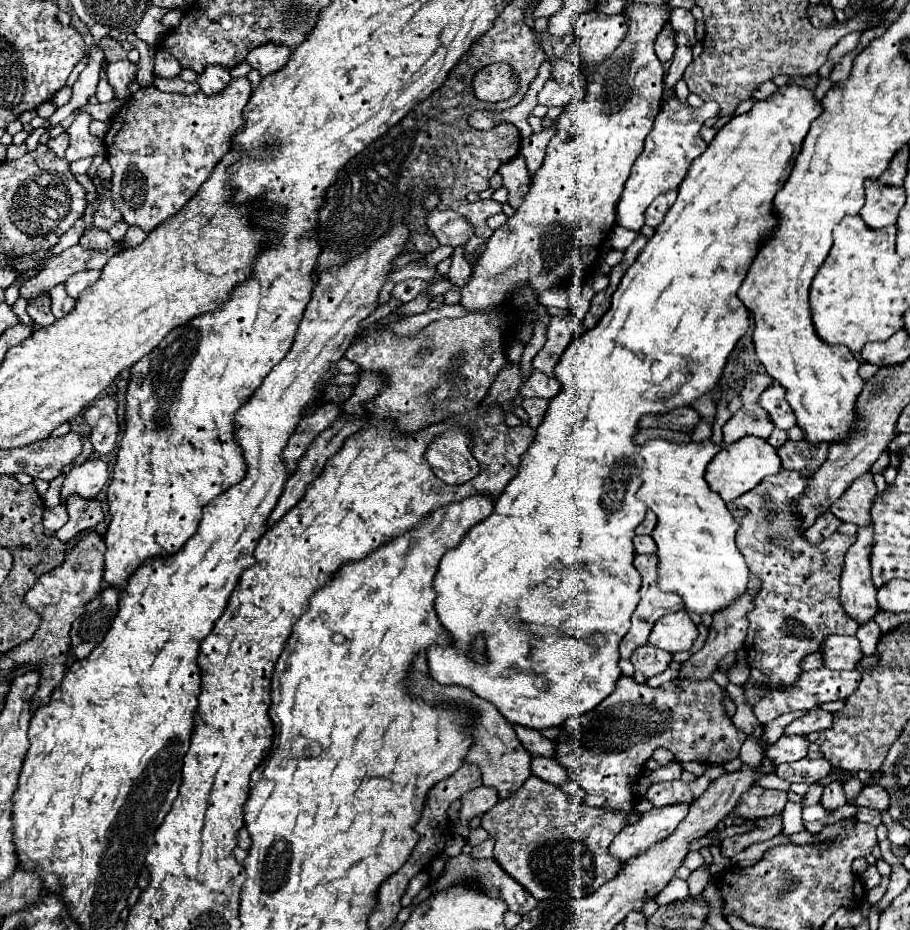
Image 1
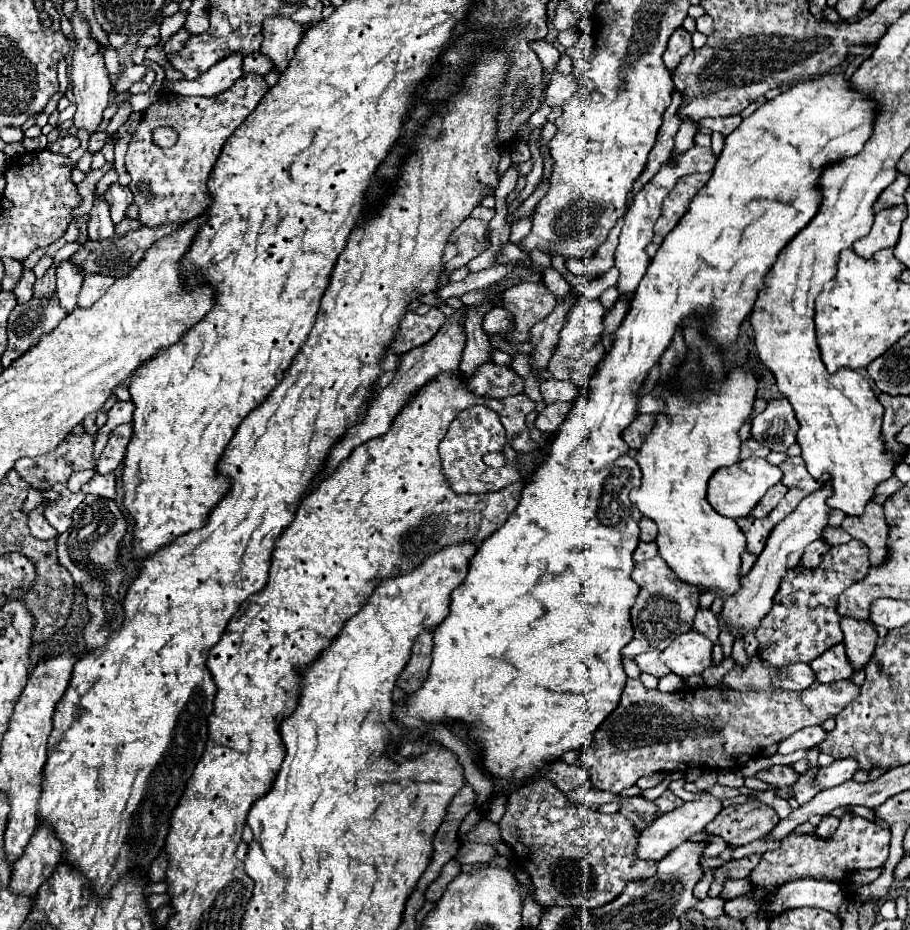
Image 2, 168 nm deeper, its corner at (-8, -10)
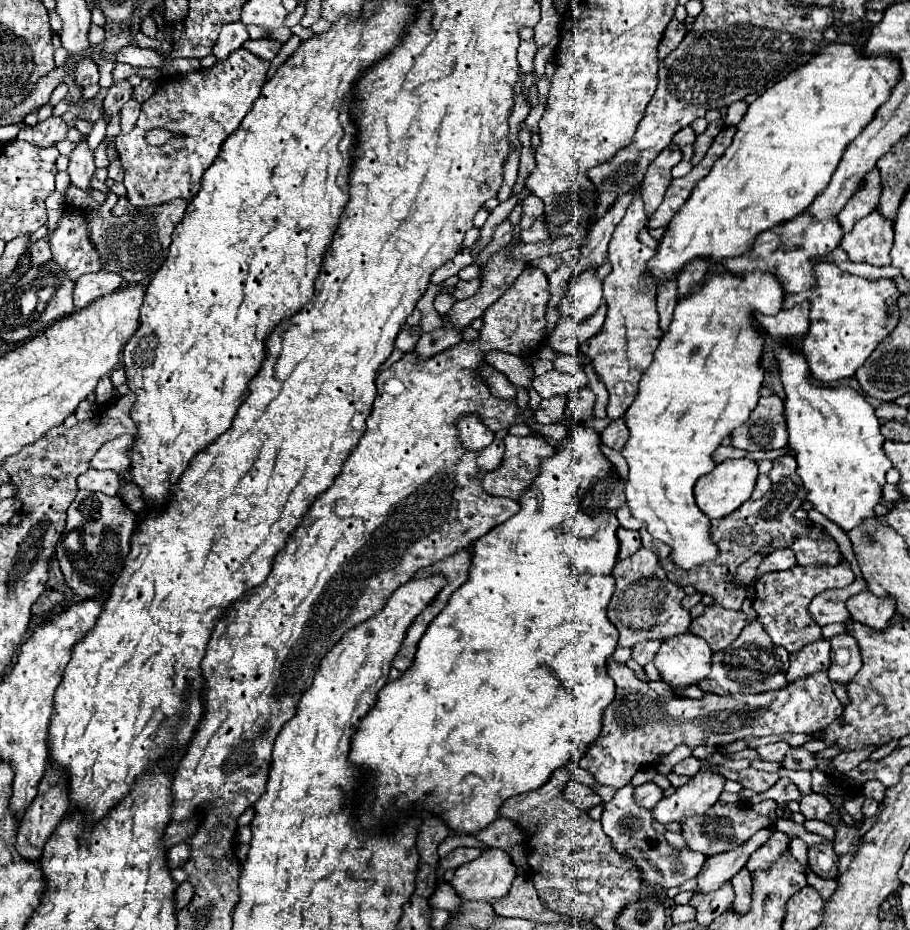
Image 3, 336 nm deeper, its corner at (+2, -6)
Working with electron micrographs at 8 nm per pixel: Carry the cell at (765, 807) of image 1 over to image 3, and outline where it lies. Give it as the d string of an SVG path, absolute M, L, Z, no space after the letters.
M718 801L714 807L710 807L702 817L690 817L686 821L682 821L682 835L688 843L688 847L692 851L700 851L706 857L716 855L716 853L724 853L734 849L736 845L742 845L744 841L748 841L758 829L762 827L770 827L772 821L768 817L758 815L750 805L746 803L724 803Z

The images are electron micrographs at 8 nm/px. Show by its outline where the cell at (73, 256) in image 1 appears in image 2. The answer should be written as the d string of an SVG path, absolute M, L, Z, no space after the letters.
M164 223L160 227L138 227L136 231L130 231L128 235L112 235L108 239L102 239L102 241L86 241L82 245L82 249L78 253L72 255L72 261L80 261L80 265L84 265L84 273L90 275L90 273L100 273L100 275L110 275L110 277L124 277L128 275L146 255L146 251L160 239L160 237L166 237L170 235L172 231L180 229L184 223Z

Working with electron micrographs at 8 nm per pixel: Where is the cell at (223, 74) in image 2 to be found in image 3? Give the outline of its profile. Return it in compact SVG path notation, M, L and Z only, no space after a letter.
M240 21L224 25L220 31L220 37L212 49L212 55L216 57L216 61L224 61L224 57L230 55L234 49L242 47L242 43L246 39L248 39L248 31Z

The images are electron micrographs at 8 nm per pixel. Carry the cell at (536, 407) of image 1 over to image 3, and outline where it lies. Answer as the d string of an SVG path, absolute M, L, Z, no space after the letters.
M556 395L552 399L542 399L538 409L534 411L536 421L538 423L558 423L566 411L566 397L568 395Z

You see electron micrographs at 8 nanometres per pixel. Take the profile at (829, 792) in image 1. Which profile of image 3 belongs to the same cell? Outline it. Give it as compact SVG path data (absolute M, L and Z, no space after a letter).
M832 841L810 847L808 849L808 859L810 859L810 867L816 875L820 875L824 879L836 879L838 877L838 869L836 869L838 857L832 849Z

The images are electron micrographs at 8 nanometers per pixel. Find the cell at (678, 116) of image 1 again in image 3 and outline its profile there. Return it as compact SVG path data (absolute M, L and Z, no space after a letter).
M638 197L630 203L624 219L616 225L610 245L608 245L608 261L612 265L610 275L604 279L604 301L608 305L608 315L602 325L602 331L590 337L584 345L580 345L582 353L586 353L598 377L604 381L610 401L608 401L608 415L612 419L622 417L626 409L632 405L638 383L642 373L652 363L654 349L662 337L658 327L658 313L656 313L656 289L654 281L644 275L646 263L654 257L654 249L648 249L638 241L638 233L646 227L646 213L644 201Z

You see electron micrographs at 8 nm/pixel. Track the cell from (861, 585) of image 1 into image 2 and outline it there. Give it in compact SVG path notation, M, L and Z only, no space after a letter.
M842 619L842 633L846 655L852 669L854 671L864 669L874 653L878 633L868 621L852 621L852 619Z

